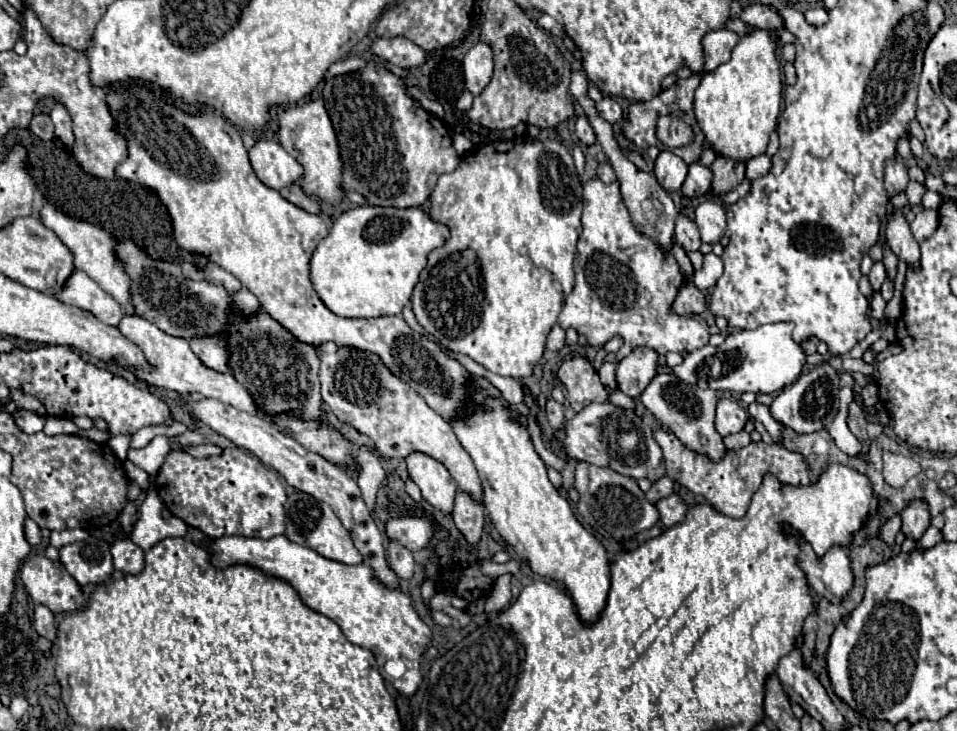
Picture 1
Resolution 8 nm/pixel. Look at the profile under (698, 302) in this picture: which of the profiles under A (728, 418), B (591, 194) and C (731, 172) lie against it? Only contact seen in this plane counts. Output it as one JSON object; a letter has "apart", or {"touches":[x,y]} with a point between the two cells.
{"A":"apart","B":{"touches":[676,312]},"C":"apart"}

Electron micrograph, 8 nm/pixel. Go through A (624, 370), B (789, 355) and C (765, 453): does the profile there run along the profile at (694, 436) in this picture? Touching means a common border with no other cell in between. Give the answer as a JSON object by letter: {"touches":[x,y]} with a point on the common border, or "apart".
{"A":{"touches":[646,386]},"B":{"touches":[695,384]},"C":{"touches":[690,448]}}

